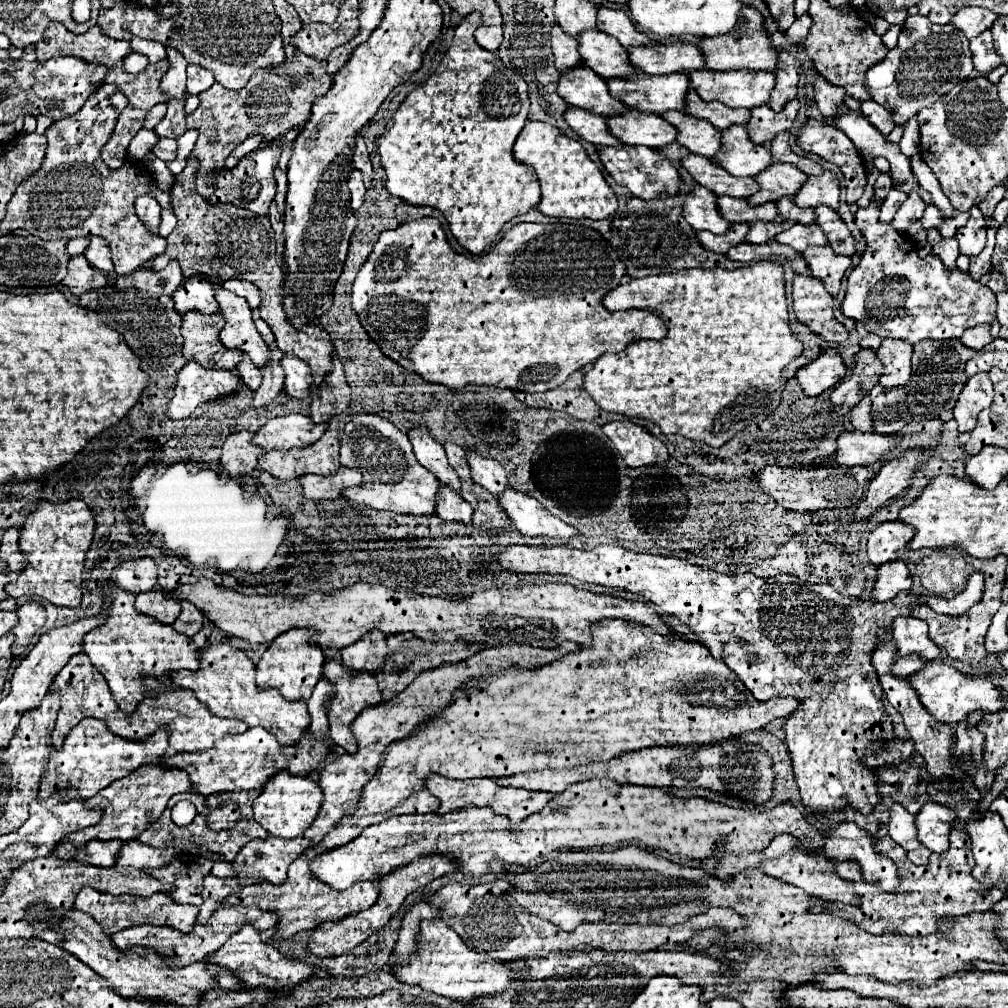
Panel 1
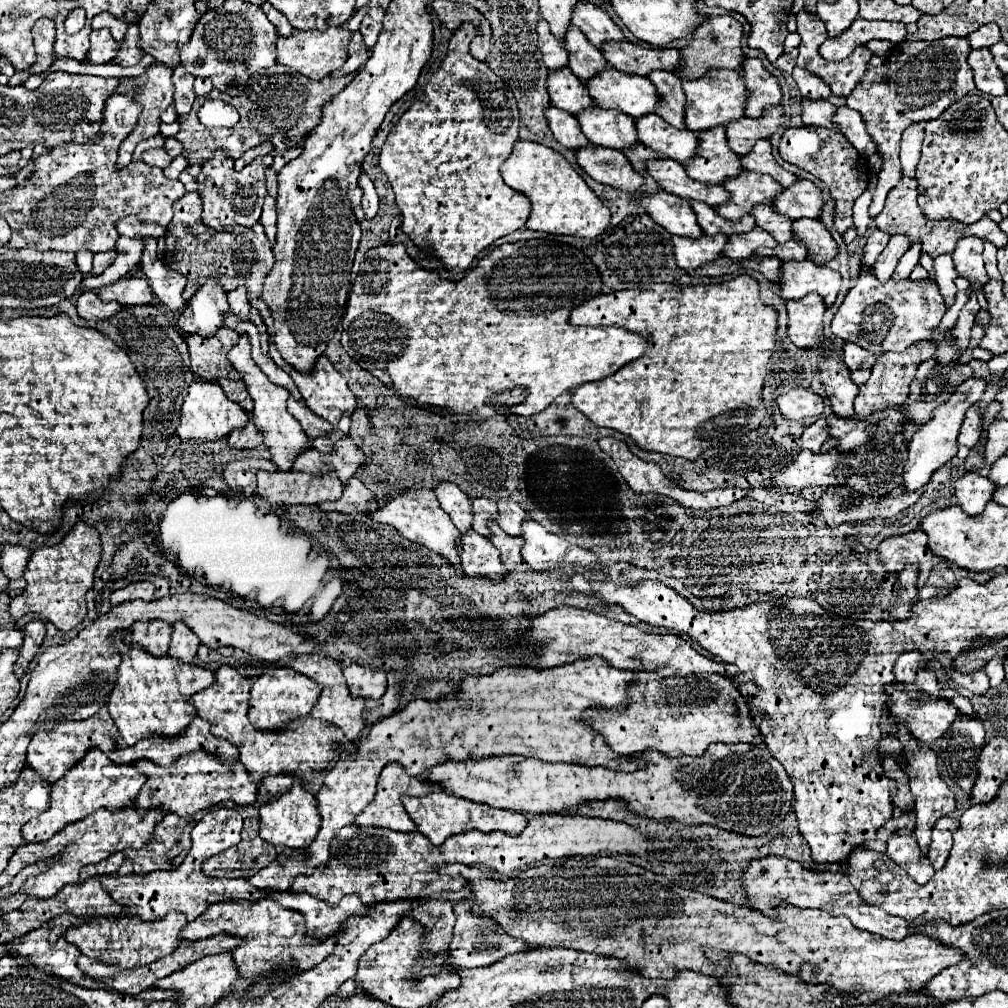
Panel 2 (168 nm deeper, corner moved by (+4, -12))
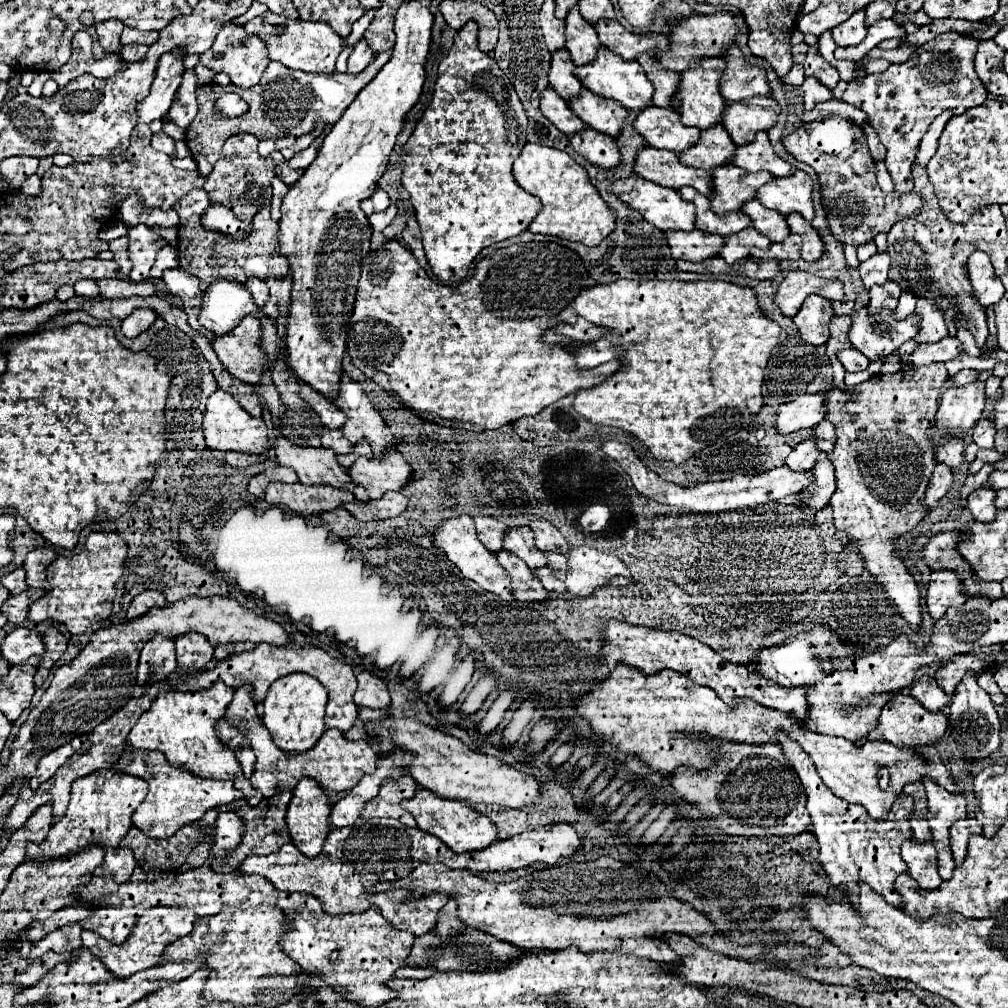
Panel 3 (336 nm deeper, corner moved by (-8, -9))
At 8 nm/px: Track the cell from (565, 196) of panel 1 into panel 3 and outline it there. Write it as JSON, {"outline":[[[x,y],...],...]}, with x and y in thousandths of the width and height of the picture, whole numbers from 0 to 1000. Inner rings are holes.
{"outline":[[[524,141],[510,161],[510,177],[522,190],[534,194],[538,200],[538,208],[526,222],[526,230],[577,240],[579,244],[593,244],[609,228],[609,208],[587,185],[583,171],[562,151]]]}

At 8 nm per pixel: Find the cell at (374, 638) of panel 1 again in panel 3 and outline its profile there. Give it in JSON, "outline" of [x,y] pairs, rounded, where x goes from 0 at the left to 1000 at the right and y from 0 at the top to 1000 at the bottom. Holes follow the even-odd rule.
{"outline":[[[361,665],[355,669],[355,685],[351,688],[351,696],[355,700],[363,700],[369,704],[379,704],[387,700],[387,687],[379,673]]]}

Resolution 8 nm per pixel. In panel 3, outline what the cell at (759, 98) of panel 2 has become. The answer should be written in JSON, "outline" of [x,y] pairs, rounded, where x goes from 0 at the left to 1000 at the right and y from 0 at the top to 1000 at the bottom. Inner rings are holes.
{"outline":[[[726,46],[720,58],[720,69],[714,77],[714,91],[724,101],[738,101],[746,95],[766,95],[760,69],[746,63],[732,46]]]}

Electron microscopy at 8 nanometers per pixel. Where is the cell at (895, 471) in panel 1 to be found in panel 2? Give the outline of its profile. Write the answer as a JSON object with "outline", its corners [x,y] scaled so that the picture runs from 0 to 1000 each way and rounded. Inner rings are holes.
{"outline":[[[958,376],[954,382],[950,382],[948,390],[942,392],[942,396],[938,400],[935,400],[933,404],[929,404],[929,408],[925,410],[925,416],[919,420],[919,422],[913,422],[909,426],[909,430],[905,432],[903,439],[901,439],[901,449],[903,449],[903,455],[897,463],[897,483],[899,485],[913,485],[915,481],[919,481],[925,473],[927,467],[931,467],[935,461],[938,461],[950,447],[950,439],[948,439],[948,434],[950,434],[950,428],[952,428],[952,422],[956,418],[956,412],[960,408],[960,404],[964,404],[968,398],[972,398],[972,394],[976,392],[976,386],[978,386],[978,380],[974,376]]]}

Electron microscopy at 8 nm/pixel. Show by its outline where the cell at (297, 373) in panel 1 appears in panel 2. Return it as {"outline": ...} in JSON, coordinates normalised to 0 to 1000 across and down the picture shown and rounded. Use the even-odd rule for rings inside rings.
{"outline":[[[292,394],[286,396],[286,408],[288,412],[298,420],[300,428],[306,434],[323,434],[329,430],[329,422],[325,422],[325,418],[321,418],[319,414],[313,414],[304,402],[302,398],[294,398]]]}

